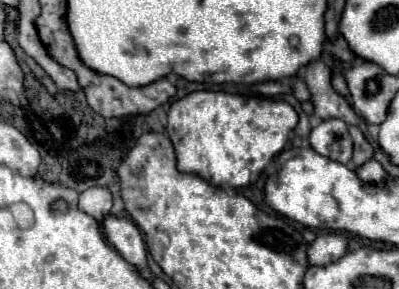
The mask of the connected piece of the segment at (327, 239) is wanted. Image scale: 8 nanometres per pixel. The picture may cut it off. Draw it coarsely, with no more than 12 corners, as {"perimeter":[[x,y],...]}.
{"perimeter":[[321,234],[307,246],[311,266],[331,264],[347,252],[339,234]]}

